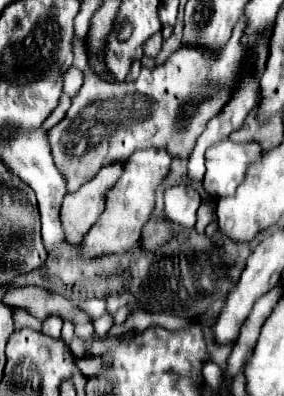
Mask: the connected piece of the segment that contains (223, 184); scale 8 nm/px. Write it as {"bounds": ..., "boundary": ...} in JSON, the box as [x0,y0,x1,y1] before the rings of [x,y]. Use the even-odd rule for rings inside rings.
{"bounds":[205,140,261,194],"boundary":[[[225,140],[209,146],[205,158],[207,170],[211,170],[211,178],[215,178],[215,190],[221,190],[221,194],[233,194],[245,178],[247,166],[261,158],[261,146],[255,142],[235,144]]]}

